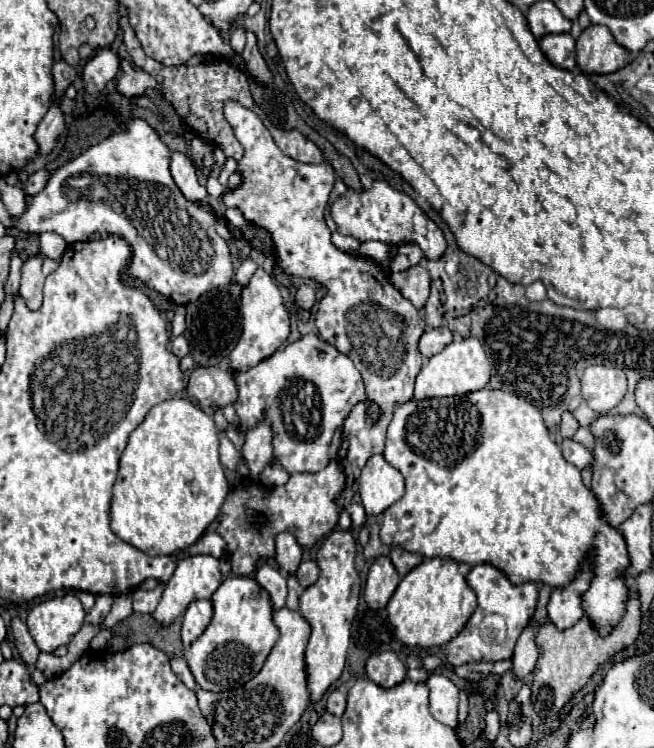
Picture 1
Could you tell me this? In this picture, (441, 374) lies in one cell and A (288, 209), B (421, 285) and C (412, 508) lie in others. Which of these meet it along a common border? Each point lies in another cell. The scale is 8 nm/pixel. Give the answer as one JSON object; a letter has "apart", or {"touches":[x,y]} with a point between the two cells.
{"A":{"touches":[416,376]},"B":"apart","C":{"touches":[449,396]}}

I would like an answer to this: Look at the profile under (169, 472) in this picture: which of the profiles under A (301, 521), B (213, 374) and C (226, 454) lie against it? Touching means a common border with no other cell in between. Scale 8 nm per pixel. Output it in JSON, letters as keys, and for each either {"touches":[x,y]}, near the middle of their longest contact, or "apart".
{"A":{"touches":[223,501]},"B":{"touches":[195,403]},"C":{"touches":[219,453]}}

